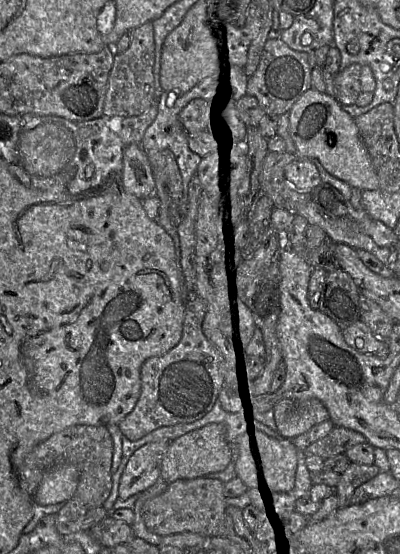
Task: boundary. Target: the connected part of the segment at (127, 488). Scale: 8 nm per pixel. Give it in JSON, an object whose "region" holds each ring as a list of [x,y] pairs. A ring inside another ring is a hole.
{"region":[[[150,442],[132,454],[120,478],[118,499],[127,500],[144,492],[158,481],[162,459],[170,442]]]}

